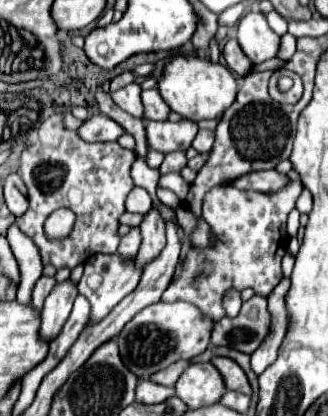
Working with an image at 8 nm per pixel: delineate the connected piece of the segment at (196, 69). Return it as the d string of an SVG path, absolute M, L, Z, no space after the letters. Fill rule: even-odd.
M176 57L164 67L158 91L172 111L180 113L184 119L198 123L202 119L222 117L222 113L236 99L238 81L222 63L212 63L210 59L200 59L200 57Z

